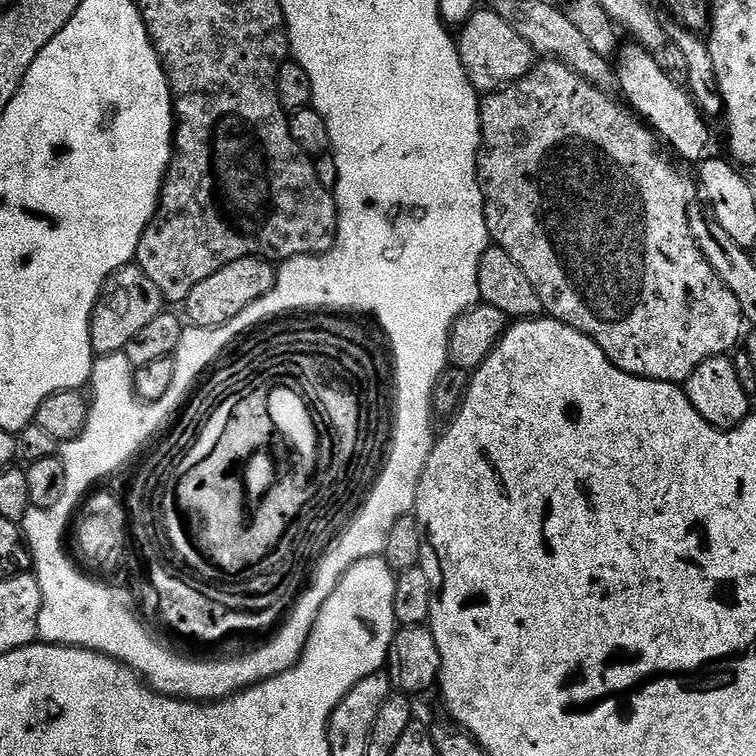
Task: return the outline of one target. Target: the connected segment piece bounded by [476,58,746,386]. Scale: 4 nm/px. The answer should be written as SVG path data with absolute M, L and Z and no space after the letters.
M551 58L533 63L527 75L518 83L500 92L485 95L480 101L482 147L476 162L476 174L484 195L486 226L491 243L506 250L506 254L510 254L510 258L518 262L522 274L530 278L534 290L538 290L538 298L542 298L544 312L551 319L569 324L574 330L589 336L606 354L606 358L610 358L610 362L626 374L680 386L690 378L690 374L694 374L694 370L698 370L698 366L702 366L702 362L715 356L729 355L737 347L735 344L740 340L740 331L746 328L746 321L738 306L738 298L734 298L734 294L730 294L718 274L714 274L714 270L704 261L702 250L694 242L688 221L690 199L688 200L687 182L660 153L661 145L656 133L627 103L619 99L616 101L616 98L596 87L591 80L579 76L569 64Z

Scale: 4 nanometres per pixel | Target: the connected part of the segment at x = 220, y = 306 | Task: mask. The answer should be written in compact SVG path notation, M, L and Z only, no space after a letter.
M262 256L238 258L238 262L230 262L230 266L222 266L218 274L210 274L210 278L198 282L198 286L194 286L194 290L190 290L184 300L183 311L188 311L188 316L192 319L189 321L195 327L226 326L226 322L238 318L238 314L242 314L246 306L254 306L258 298L270 294L270 290L276 285L276 273L273 261L265 260Z

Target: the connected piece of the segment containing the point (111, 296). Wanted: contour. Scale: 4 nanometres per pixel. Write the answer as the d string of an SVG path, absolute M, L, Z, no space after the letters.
M131 263L119 268L104 283L104 288L100 291L100 297L92 311L90 338L93 353L97 357L109 356L115 352L123 353L130 338L135 338L145 326L154 322L154 318L158 318L165 308L164 295L160 293L158 286L154 286L154 282L150 282L150 278L146 278L146 274L139 266Z

